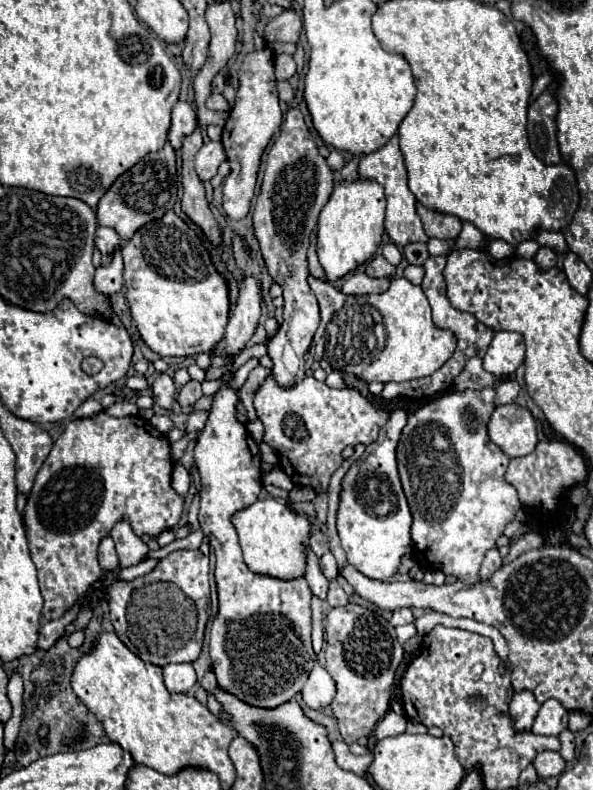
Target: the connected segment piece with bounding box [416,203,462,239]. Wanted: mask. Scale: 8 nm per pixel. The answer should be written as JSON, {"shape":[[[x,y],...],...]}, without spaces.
{"shape":[[[416,205],[416,211],[424,223],[424,231],[428,237],[438,239],[454,239],[462,231],[462,221],[454,215],[444,215],[432,209],[426,209],[424,205]]]}

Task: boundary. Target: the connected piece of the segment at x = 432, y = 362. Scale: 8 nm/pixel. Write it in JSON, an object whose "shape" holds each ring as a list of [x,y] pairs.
{"shape":[[[310,277],[308,283],[318,299],[322,315],[314,335],[314,351],[318,359],[326,359],[336,371],[352,373],[366,383],[400,383],[432,375],[456,347],[456,337],[452,337],[452,333],[432,325],[424,291],[404,277],[392,279],[388,291],[376,297],[346,297],[328,281],[314,277]]]}

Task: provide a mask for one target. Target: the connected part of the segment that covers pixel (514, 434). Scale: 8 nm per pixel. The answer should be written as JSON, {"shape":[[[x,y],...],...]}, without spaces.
{"shape":[[[516,403],[494,409],[488,435],[508,457],[528,455],[538,443],[538,429],[532,413]]]}

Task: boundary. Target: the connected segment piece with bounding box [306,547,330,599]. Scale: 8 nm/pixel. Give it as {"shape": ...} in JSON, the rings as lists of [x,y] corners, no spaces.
{"shape":[[[306,547],[306,579],[310,583],[310,589],[314,595],[318,595],[320,599],[326,597],[328,593],[328,579],[322,575],[320,567],[318,567],[318,557],[314,555],[314,551],[310,547]]]}

